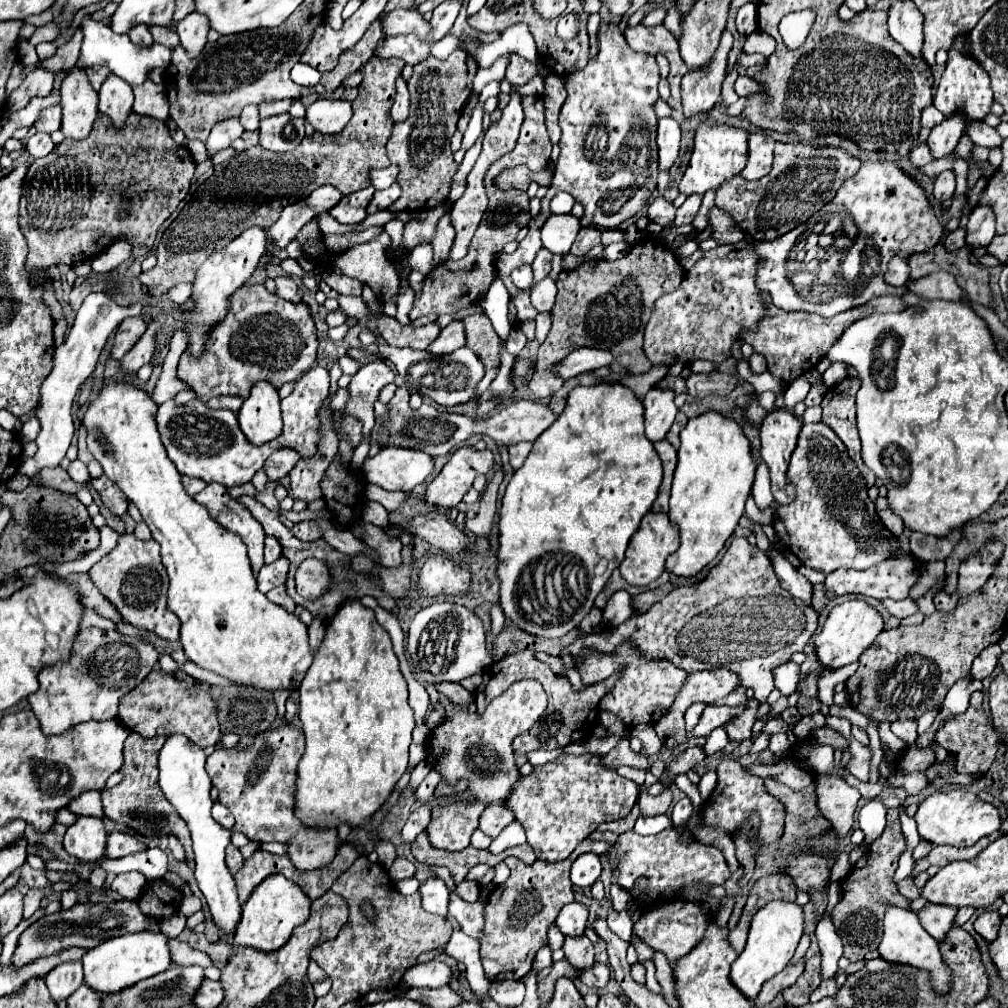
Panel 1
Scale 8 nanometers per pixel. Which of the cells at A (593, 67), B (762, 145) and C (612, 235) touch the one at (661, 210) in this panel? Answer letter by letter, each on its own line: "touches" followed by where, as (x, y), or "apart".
A: touches (648, 202)
B: apart
C: apart

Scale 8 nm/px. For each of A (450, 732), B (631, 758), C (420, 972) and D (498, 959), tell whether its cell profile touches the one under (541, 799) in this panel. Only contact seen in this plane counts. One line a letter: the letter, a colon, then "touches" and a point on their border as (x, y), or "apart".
A: touches (505, 798)
B: touches (606, 766)
C: apart
D: touches (565, 858)

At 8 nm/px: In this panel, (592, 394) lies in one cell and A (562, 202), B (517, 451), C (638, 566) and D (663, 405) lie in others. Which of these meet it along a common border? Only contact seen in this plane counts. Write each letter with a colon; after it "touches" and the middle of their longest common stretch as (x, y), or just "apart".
A: apart
B: touches (526, 457)
C: touches (631, 538)
D: touches (644, 425)

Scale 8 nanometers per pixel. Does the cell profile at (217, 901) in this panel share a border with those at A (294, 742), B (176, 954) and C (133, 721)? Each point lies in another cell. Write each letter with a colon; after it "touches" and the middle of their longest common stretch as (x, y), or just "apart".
A: touches (207, 772)
B: apart
C: touches (188, 738)

